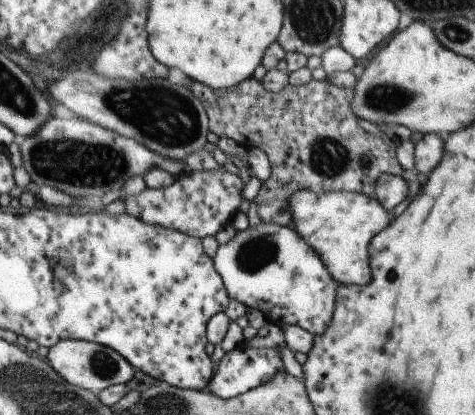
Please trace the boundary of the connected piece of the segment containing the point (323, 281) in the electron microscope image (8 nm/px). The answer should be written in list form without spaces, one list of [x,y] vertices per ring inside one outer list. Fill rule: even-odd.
[[[274,223],[249,225],[247,229],[237,231],[226,244],[219,244],[219,249],[212,258],[215,271],[223,280],[230,299],[240,301],[248,309],[258,309],[267,317],[268,323],[281,327],[297,325],[311,335],[323,335],[323,331],[331,323],[335,291],[340,285],[331,277],[315,248],[290,227]]]

